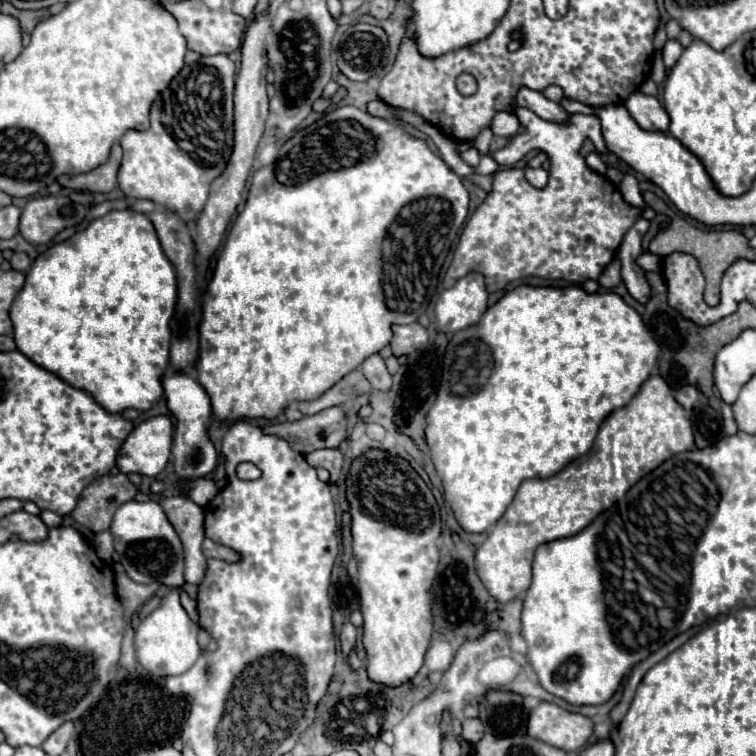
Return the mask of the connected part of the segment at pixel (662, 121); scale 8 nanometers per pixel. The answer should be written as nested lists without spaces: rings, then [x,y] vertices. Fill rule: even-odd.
[[[634,92],[626,100],[626,110],[630,116],[638,122],[640,128],[646,128],[648,132],[658,130],[658,132],[668,132],[668,114],[662,108],[662,104],[654,96],[646,96],[642,92]]]

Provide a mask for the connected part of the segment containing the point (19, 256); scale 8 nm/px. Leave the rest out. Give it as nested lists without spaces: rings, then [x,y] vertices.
[[[14,252],[12,258],[10,258],[10,264],[12,264],[12,268],[18,270],[18,272],[28,272],[28,268],[30,268],[30,258],[28,258],[24,252]]]

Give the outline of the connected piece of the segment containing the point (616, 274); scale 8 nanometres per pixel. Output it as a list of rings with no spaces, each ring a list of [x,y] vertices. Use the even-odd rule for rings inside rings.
[[[614,256],[614,260],[606,266],[606,270],[602,272],[602,276],[598,278],[598,282],[604,286],[604,288],[614,288],[616,284],[622,282],[620,278],[620,260]]]

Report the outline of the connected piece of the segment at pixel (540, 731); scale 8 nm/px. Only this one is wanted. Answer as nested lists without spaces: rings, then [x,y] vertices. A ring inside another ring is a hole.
[[[540,702],[530,712],[528,734],[566,752],[582,750],[592,732],[594,724],[588,716],[568,712],[552,702]]]

